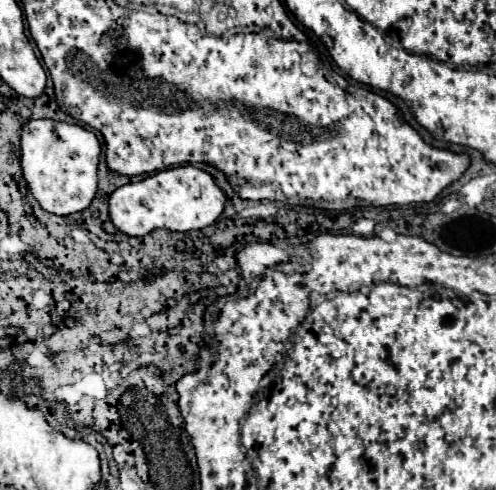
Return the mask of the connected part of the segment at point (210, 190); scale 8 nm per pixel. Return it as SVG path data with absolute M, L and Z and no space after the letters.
M181 165L173 169L165 169L159 173L153 173L151 179L143 179L137 183L129 183L125 189L125 215L123 215L123 229L121 233L127 233L131 237L143 237L151 233L153 229L169 229L169 231L191 231L191 229L203 229L207 225L213 225L219 215L225 209L227 195L223 189L215 183L215 179L193 165Z

